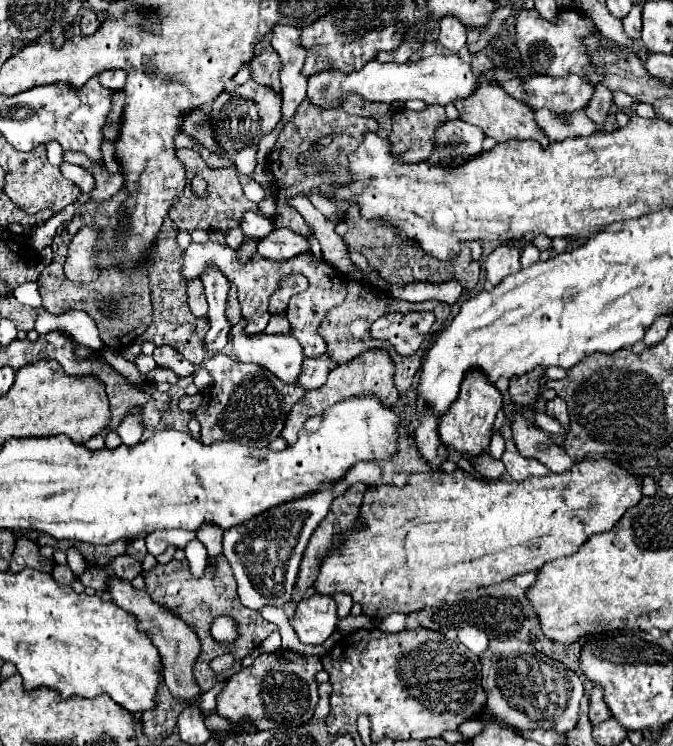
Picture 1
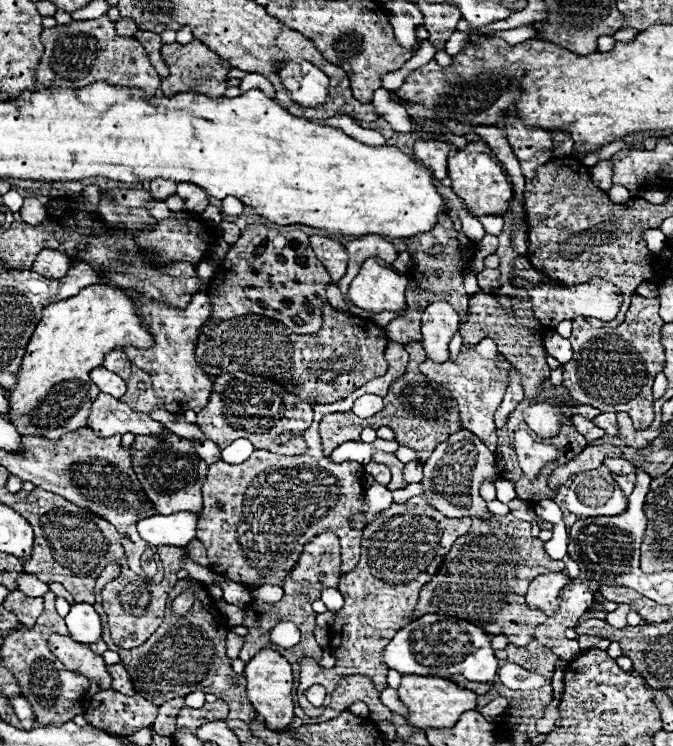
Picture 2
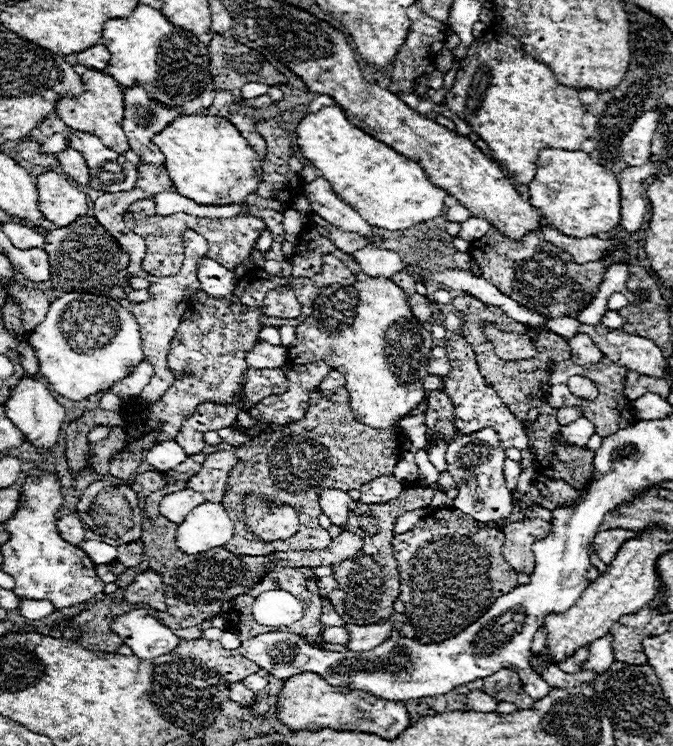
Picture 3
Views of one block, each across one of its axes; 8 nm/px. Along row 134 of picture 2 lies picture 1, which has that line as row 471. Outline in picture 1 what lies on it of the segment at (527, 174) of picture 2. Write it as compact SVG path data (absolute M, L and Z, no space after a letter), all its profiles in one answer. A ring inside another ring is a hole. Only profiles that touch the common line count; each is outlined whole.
M506 440L506 450L502 454L502 462L506 466L506 472L516 480L516 482L524 482L532 476L548 476L550 470L540 464L534 458L522 458L522 454L518 452L516 444L512 440Z

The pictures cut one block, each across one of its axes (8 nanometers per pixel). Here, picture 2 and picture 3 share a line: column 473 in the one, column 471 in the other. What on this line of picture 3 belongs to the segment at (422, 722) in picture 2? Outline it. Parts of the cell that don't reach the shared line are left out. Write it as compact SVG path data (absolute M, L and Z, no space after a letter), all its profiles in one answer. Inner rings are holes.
M474 690L470 694L466 694L464 702L466 710L474 710L474 712L495 712L498 700L490 694L486 694L484 690Z

